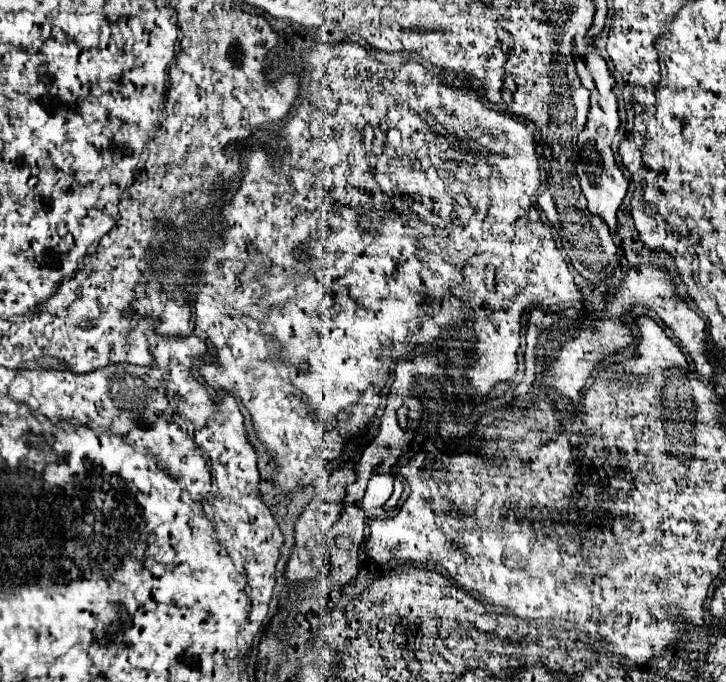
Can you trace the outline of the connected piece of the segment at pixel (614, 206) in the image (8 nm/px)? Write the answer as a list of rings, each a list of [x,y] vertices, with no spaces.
[[[596,41],[588,43],[584,53],[580,57],[576,57],[576,73],[582,81],[584,87],[590,89],[592,97],[590,97],[590,111],[588,111],[588,123],[584,127],[584,131],[578,135],[578,165],[576,165],[576,173],[580,177],[580,187],[588,199],[588,211],[594,215],[600,215],[610,231],[614,233],[616,229],[616,211],[626,195],[628,189],[628,179],[624,177],[624,173],[620,171],[620,167],[614,161],[614,153],[612,153],[612,141],[618,133],[620,127],[620,115],[618,115],[618,99],[614,93],[614,85],[616,79],[612,77],[606,59],[600,55]]]

